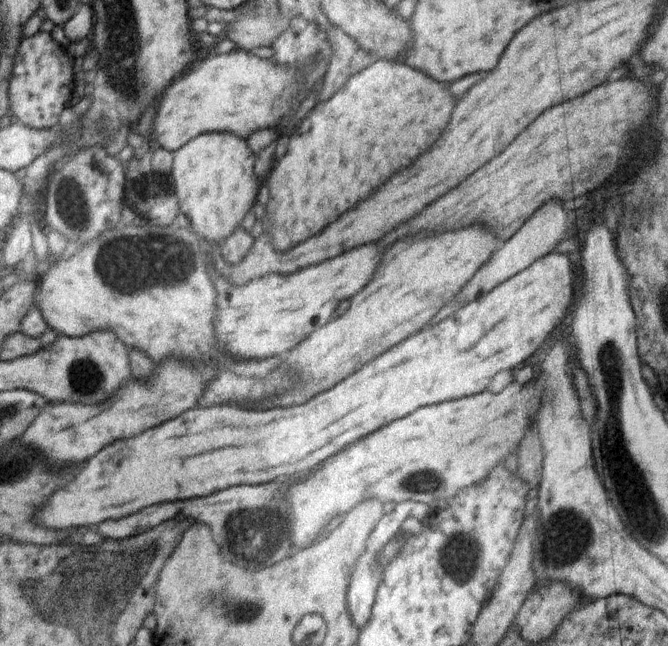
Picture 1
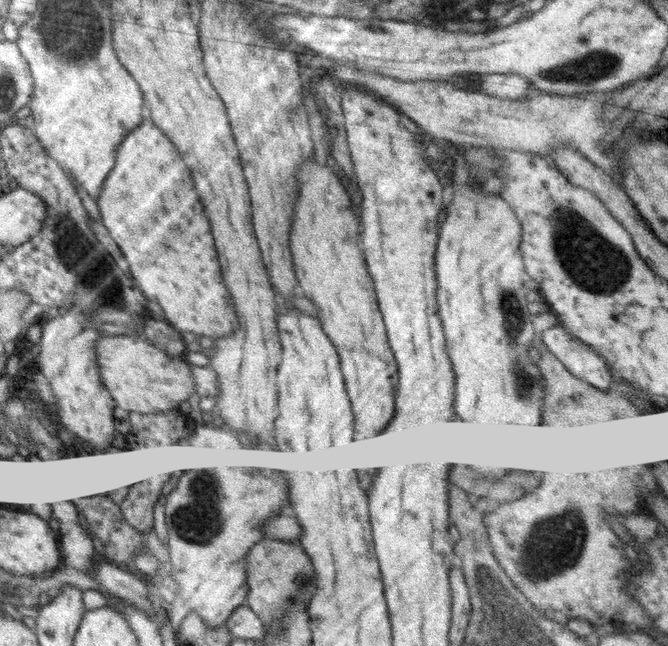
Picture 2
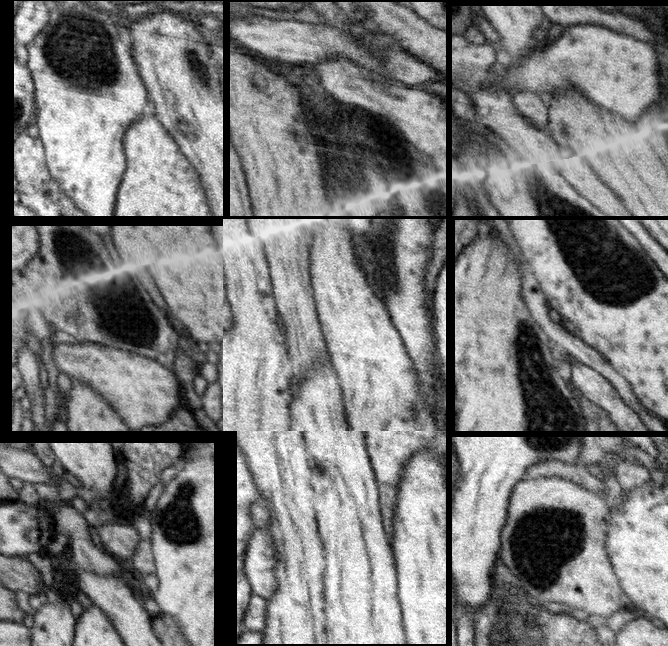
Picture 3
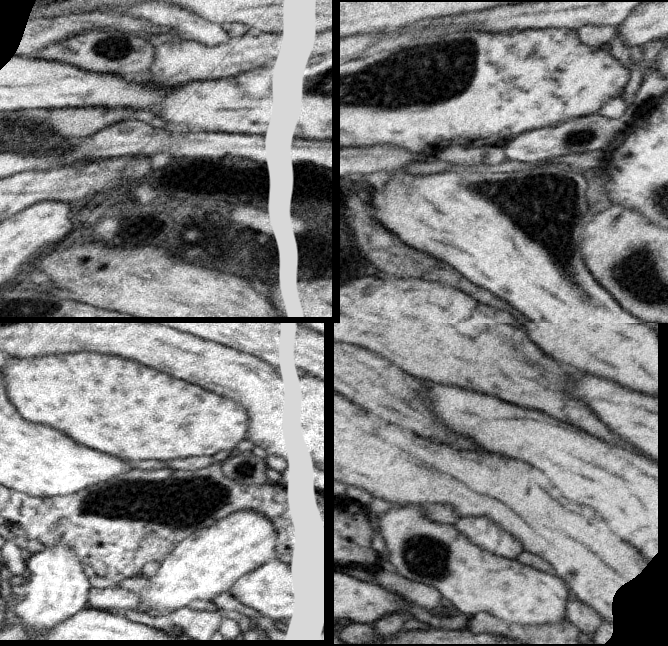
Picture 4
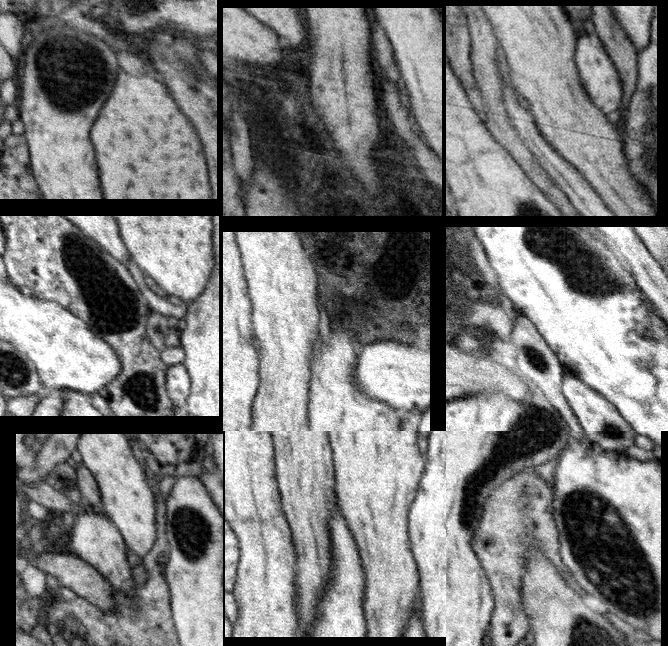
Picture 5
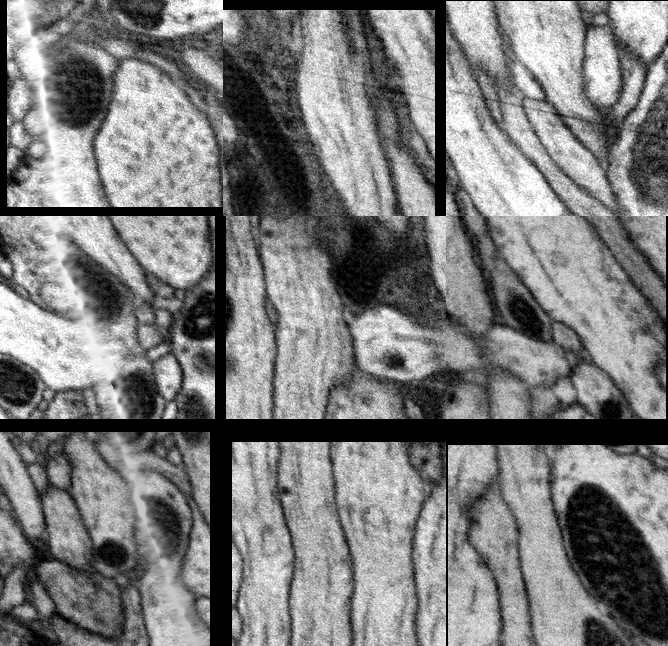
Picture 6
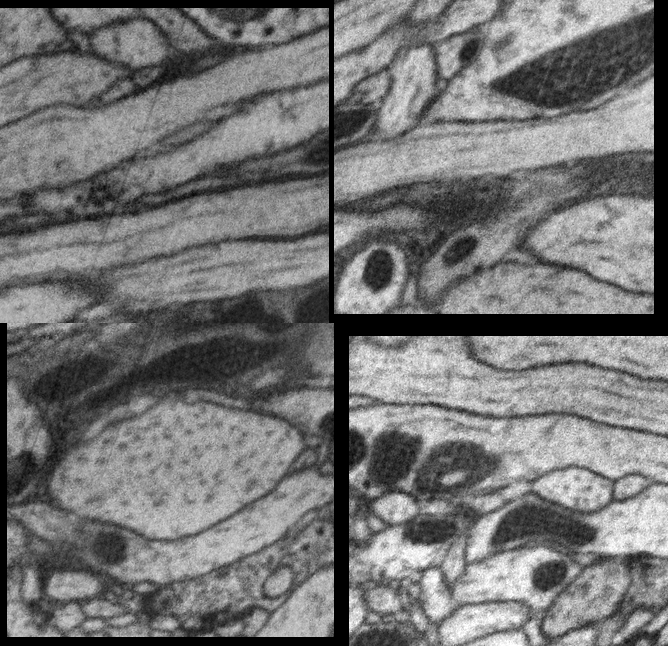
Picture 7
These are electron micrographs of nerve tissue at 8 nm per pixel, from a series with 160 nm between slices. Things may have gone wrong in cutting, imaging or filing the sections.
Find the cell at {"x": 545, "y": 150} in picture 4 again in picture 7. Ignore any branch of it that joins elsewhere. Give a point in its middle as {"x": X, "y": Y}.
{"x": 451, "y": 55}

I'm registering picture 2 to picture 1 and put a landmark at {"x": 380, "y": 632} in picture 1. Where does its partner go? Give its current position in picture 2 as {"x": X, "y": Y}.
{"x": 641, "y": 357}

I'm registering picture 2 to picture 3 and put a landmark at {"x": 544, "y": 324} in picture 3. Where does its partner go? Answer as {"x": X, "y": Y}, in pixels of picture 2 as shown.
{"x": 527, "y": 309}

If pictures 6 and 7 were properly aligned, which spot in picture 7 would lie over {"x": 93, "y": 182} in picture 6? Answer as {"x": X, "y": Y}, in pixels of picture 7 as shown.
{"x": 183, "y": 539}

